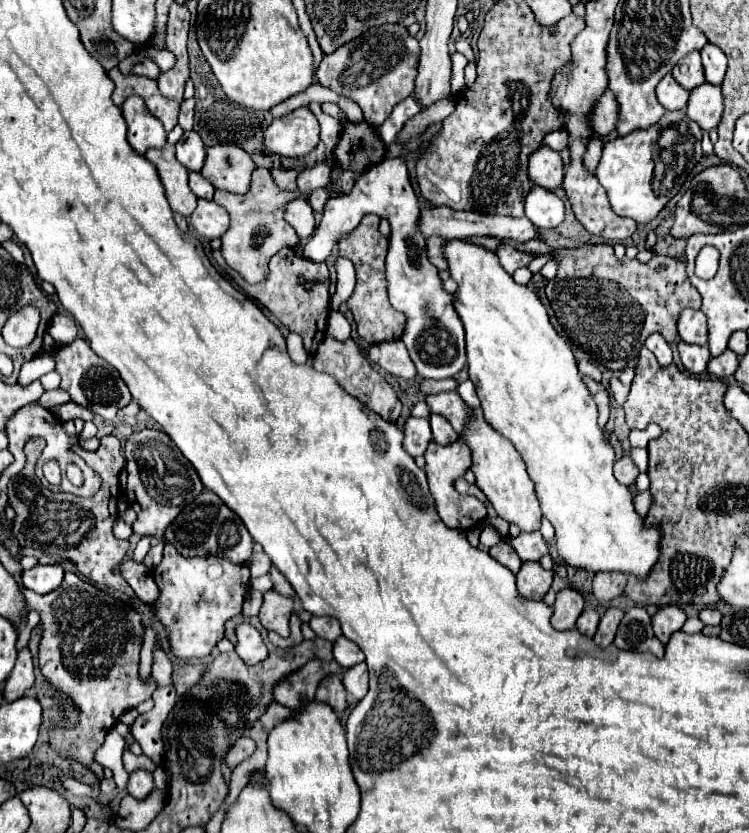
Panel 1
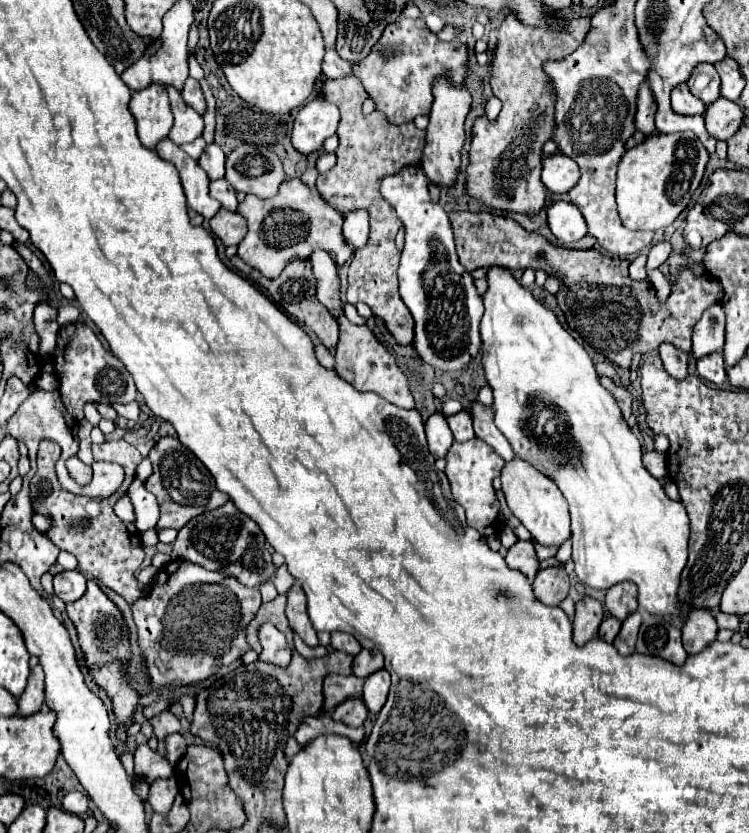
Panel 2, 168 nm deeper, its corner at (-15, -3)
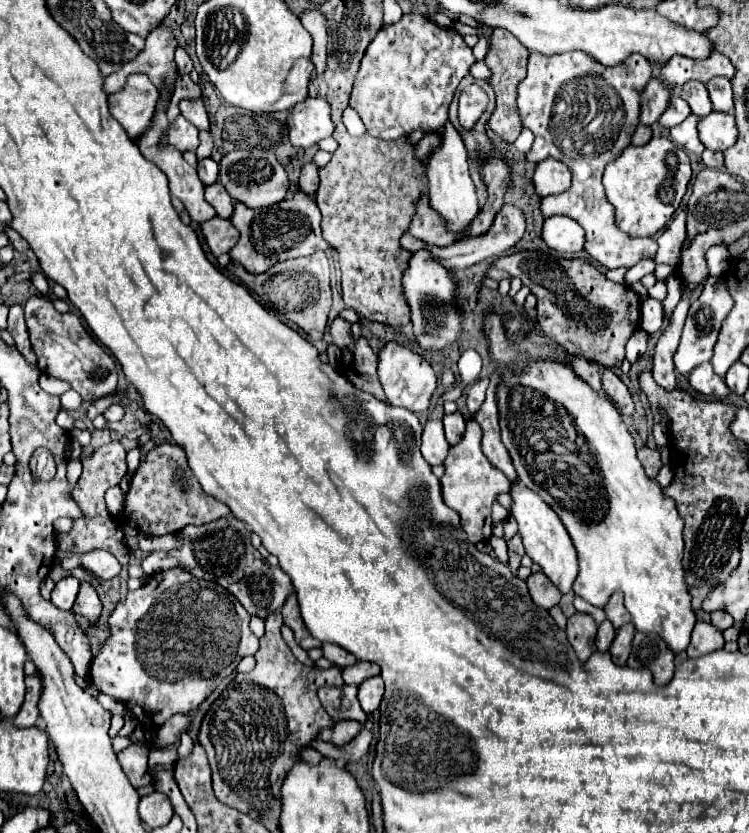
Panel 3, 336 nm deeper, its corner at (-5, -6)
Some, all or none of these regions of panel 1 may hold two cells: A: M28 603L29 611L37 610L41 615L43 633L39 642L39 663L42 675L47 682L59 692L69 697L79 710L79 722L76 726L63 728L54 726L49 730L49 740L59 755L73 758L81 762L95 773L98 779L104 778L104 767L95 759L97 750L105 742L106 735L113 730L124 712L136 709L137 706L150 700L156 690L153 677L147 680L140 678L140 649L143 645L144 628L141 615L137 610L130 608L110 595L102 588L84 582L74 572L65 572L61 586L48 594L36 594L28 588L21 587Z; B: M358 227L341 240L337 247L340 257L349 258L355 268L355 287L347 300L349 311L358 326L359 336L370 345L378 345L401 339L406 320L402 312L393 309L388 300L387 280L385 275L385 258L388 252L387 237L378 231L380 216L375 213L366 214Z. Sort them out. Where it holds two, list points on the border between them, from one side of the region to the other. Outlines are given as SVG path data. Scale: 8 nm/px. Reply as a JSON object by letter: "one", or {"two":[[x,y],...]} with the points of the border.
{"A":"one","B":"one"}

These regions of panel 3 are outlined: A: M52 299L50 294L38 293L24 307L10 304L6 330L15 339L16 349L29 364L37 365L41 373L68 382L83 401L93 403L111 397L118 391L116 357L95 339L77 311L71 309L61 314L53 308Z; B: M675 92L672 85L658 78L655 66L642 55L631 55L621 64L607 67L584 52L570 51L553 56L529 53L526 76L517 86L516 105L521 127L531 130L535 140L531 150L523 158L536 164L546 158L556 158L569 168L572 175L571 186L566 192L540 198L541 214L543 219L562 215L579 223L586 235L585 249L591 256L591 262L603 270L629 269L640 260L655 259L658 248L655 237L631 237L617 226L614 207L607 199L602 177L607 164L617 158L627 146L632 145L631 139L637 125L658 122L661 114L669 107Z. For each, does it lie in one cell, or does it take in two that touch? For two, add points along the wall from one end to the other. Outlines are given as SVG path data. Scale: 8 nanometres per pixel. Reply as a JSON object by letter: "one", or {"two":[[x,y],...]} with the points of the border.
{"A":{"two":[[24,307],[23,317],[28,340],[36,355],[36,364]]},"B":{"two":[[655,72],[641,90],[639,97],[640,122]]}}

